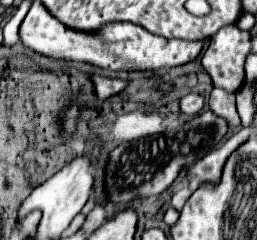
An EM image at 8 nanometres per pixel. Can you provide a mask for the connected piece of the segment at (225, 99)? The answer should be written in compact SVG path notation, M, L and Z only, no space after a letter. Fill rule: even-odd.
M213 88L211 96L209 96L209 108L215 110L215 114L219 114L221 118L229 120L231 128L239 128L241 120L239 114L235 110L235 94L233 92L225 92L221 88Z

